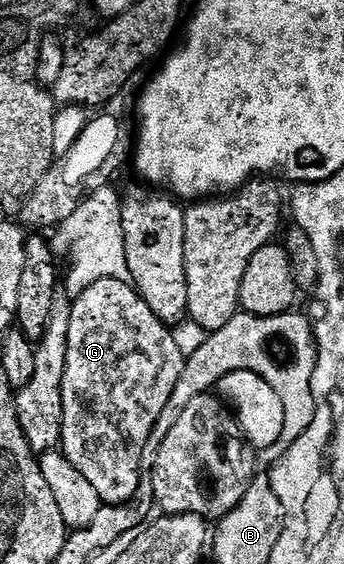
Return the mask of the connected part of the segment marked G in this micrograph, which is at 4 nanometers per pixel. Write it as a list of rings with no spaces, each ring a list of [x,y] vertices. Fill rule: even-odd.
[[[114,279],[100,280],[92,286],[88,286],[83,293],[72,300],[70,306],[70,321],[68,322],[68,356],[64,366],[64,382],[62,383],[62,442],[60,451],[66,456],[72,466],[76,466],[81,474],[88,480],[89,485],[96,490],[103,505],[126,504],[138,489],[139,480],[143,479],[142,455],[146,452],[146,443],[154,436],[154,427],[176,386],[176,382],[182,373],[184,357],[180,348],[176,346],[173,331],[163,324],[152,310],[148,310],[148,302],[138,296],[133,286],[124,281]]]

